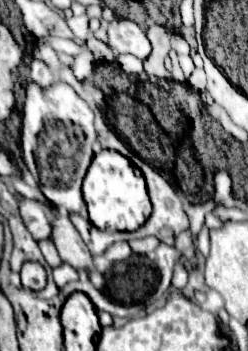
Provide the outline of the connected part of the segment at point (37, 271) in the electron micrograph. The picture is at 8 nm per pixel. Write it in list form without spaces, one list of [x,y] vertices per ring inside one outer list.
[[[25,262],[21,268],[21,282],[25,288],[41,290],[45,288],[45,270],[39,262]]]

